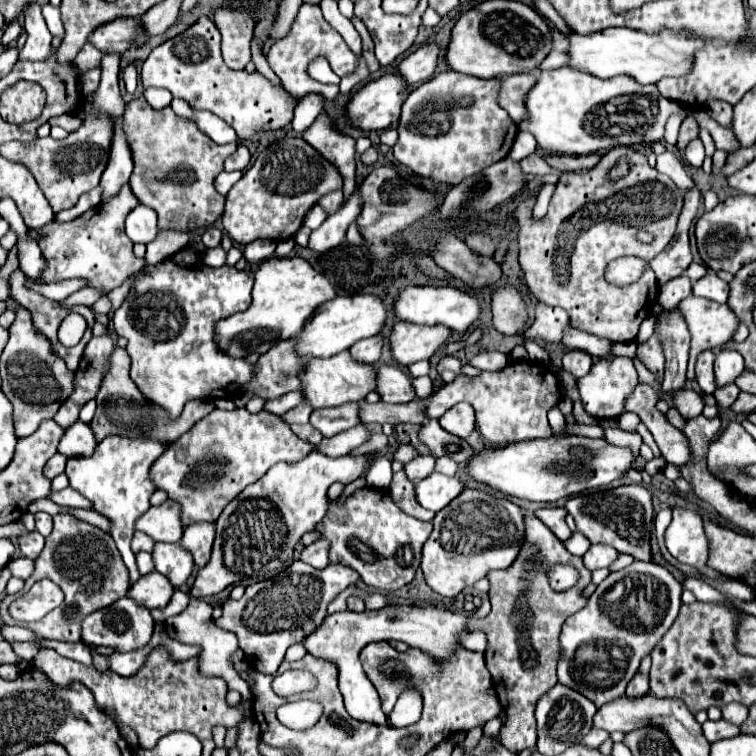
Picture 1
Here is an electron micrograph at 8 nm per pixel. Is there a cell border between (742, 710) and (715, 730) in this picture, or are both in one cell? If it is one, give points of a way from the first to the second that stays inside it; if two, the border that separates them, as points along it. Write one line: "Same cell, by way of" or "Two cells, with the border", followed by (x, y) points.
Two cells, with the border (723, 718), (726, 721), (733, 723), (734, 725), (741, 726)

